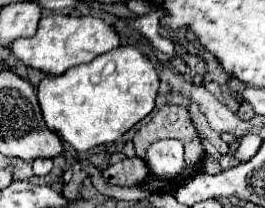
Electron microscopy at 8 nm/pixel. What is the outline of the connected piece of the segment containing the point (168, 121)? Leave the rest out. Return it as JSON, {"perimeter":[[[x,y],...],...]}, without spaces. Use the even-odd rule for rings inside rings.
{"perimeter":[[[163,106],[157,110],[157,114],[133,136],[135,156],[147,160],[147,146],[165,138],[177,138],[185,144],[185,158],[191,170],[203,162],[205,148],[201,144],[201,134],[193,126],[191,114],[185,106]]]}

